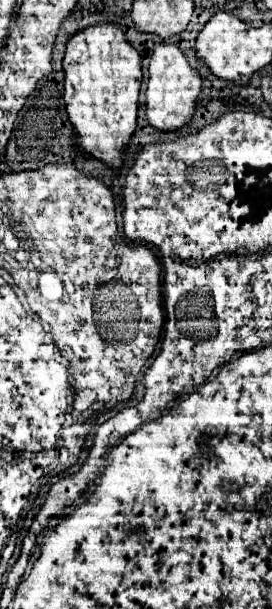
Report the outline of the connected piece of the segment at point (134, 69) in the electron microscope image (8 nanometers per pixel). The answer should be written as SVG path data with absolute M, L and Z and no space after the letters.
M117 22L93 24L67 42L63 58L65 72L65 104L71 124L77 132L77 146L83 152L93 154L97 160L121 166L121 152L127 146L137 124L137 104L141 88L141 56L127 42L125 32Z

